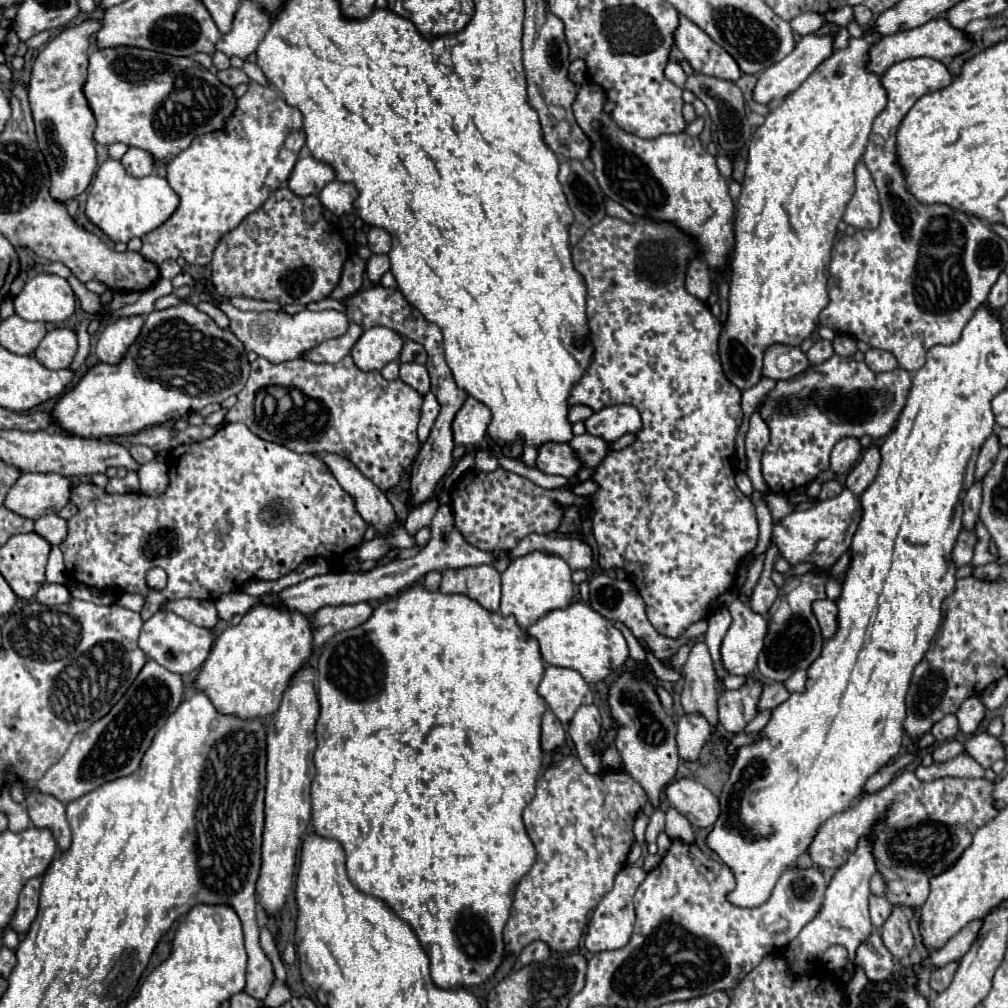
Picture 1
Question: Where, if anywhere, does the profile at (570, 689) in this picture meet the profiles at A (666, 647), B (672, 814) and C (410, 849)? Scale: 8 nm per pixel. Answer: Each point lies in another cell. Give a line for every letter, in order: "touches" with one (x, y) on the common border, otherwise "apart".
A: apart
B: apart
C: touches (538, 685)

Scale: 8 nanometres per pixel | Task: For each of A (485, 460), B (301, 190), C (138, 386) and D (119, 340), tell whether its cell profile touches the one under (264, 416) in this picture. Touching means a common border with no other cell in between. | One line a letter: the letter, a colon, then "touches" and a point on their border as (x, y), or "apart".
A: apart
B: apart
C: touches (246, 379)
D: apart

